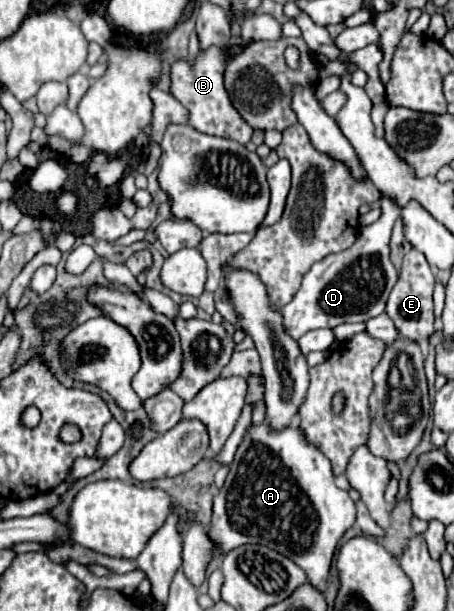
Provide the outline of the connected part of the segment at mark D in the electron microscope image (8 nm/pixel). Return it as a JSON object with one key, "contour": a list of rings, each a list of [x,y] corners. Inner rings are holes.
{"contour":[[[386,197],[380,199],[382,217],[366,227],[360,227],[356,243],[342,251],[324,257],[304,275],[302,285],[294,299],[282,307],[284,329],[292,339],[320,327],[336,327],[340,323],[368,321],[384,313],[390,291],[398,281],[398,273],[390,261],[390,233],[394,221],[400,217],[400,209]]]}

